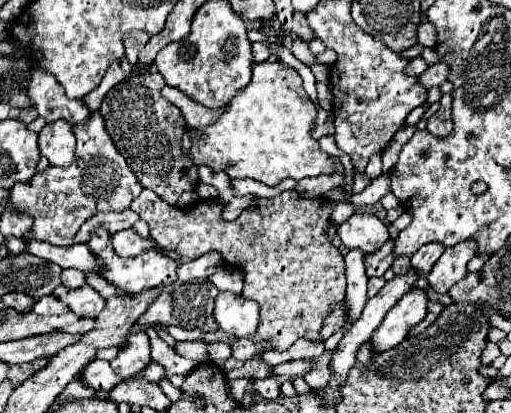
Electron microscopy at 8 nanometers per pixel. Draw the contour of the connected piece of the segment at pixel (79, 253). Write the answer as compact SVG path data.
M30 232L22 236L30 254L40 256L48 262L58 264L60 268L78 268L82 272L100 272L96 258L88 250L86 244L72 244L72 246L54 246L48 242L38 242Z

